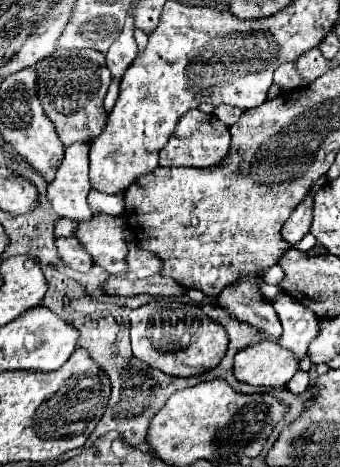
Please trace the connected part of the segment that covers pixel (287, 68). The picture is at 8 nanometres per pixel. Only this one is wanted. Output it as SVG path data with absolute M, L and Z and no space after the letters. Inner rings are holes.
M285 63L281 67L277 67L275 75L273 75L273 81L283 85L285 89L297 89L297 87L303 87L303 81L301 81L301 75L299 71L295 69L293 63Z

